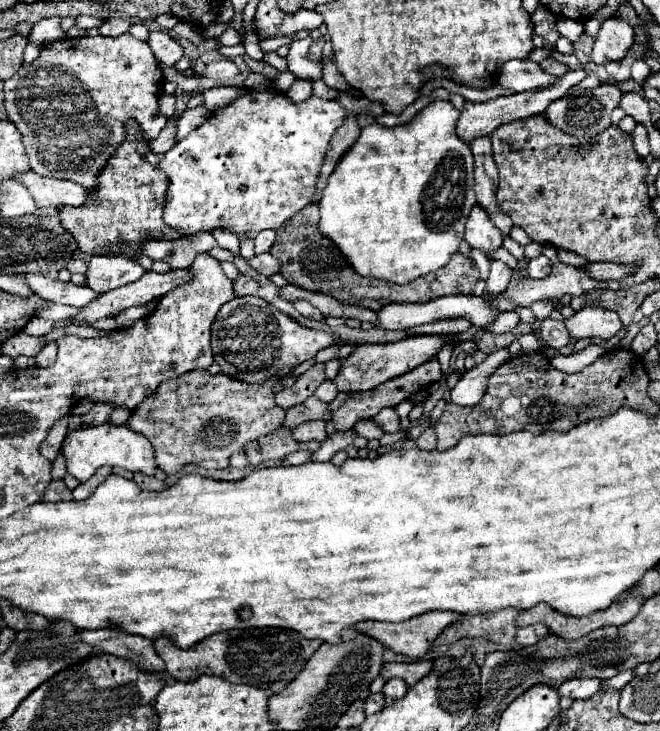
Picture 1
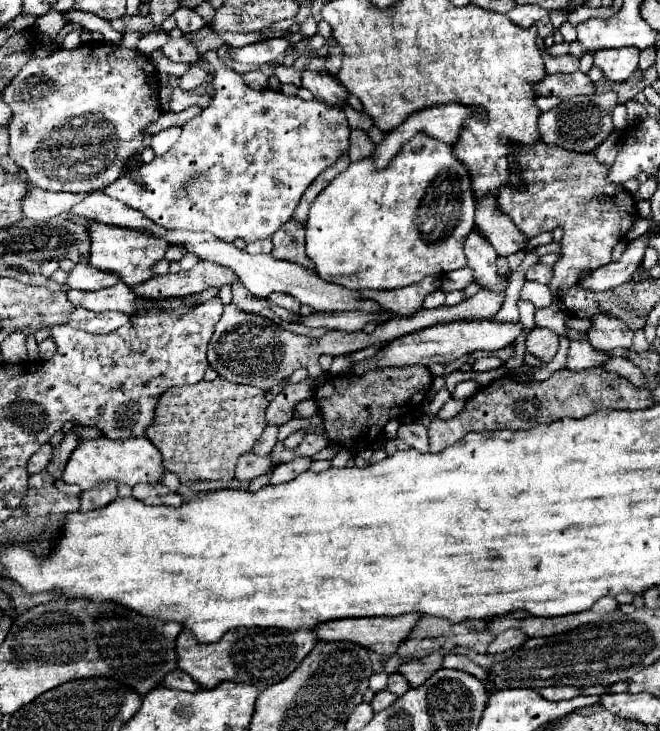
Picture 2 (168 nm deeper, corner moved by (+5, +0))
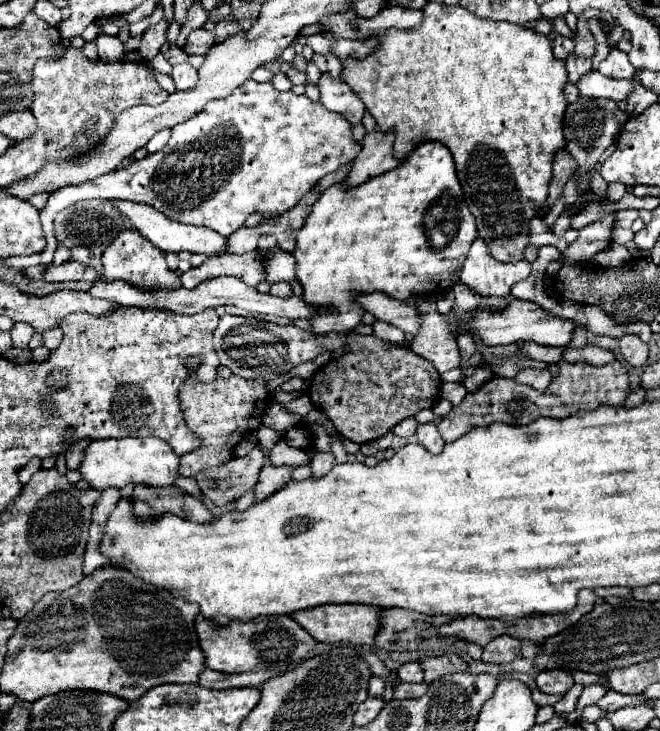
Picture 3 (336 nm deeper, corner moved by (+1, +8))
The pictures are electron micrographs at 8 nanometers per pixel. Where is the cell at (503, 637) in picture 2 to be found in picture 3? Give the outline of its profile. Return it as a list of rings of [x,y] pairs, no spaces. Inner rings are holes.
[[[496,636],[494,640],[490,640],[490,644],[486,644],[482,660],[484,662],[494,662],[494,664],[502,664],[502,662],[512,662],[520,652],[520,640],[514,636]]]

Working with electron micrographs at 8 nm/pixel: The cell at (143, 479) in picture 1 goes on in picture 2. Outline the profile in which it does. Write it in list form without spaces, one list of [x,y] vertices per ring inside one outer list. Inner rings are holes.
[[[136,484],[132,496],[144,504],[166,504],[166,506],[182,506],[182,498],[178,492],[168,490],[164,484]]]

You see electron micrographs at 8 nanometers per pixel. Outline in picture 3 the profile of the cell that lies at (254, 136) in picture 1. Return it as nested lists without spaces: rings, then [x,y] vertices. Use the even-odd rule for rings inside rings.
[[[246,80],[228,98],[212,100],[194,118],[174,126],[168,144],[160,152],[148,154],[146,158],[136,160],[126,168],[98,176],[90,184],[66,186],[58,192],[52,192],[46,206],[40,210],[42,229],[46,236],[42,266],[48,266],[52,262],[52,254],[57,248],[54,214],[80,200],[122,198],[132,202],[144,202],[172,220],[206,226],[222,236],[230,236],[232,232],[242,228],[250,214],[260,214],[262,218],[280,216],[288,208],[298,204],[300,198],[320,178],[324,178],[328,172],[334,172],[338,166],[352,162],[358,156],[358,150],[362,148],[360,142],[354,140],[352,128],[354,126],[348,124],[348,120],[342,120],[342,116],[326,110],[320,102],[314,102],[308,96],[296,96],[292,90],[280,92],[270,82],[262,84],[256,80]]]

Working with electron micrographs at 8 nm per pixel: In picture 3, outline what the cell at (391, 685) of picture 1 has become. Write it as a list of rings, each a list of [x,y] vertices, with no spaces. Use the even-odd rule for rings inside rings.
[[[406,662],[396,670],[400,682],[422,682],[422,668],[418,662]]]

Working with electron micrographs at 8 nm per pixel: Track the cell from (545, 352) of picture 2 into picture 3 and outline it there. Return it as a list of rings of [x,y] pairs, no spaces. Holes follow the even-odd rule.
[[[534,342],[524,344],[522,350],[532,358],[532,360],[540,360],[540,362],[558,362],[562,358],[562,348],[546,348],[546,346],[538,346]]]

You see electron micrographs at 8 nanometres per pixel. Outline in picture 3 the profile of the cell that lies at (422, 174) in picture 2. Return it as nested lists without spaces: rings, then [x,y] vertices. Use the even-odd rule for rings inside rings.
[[[428,140],[428,142],[422,142],[420,146],[414,148],[414,152],[400,164],[396,166],[394,170],[388,170],[376,178],[370,178],[368,182],[360,184],[360,186],[346,186],[346,182],[338,182],[338,184],[332,184],[330,188],[326,188],[320,196],[320,200],[312,206],[312,212],[308,214],[306,222],[304,222],[304,228],[298,232],[296,236],[296,250],[292,252],[294,258],[296,258],[296,274],[298,274],[298,282],[302,284],[304,288],[304,300],[314,304],[314,306],[334,306],[338,312],[334,314],[316,314],[314,318],[310,318],[312,322],[312,330],[314,334],[324,334],[324,332],[344,332],[344,330],[350,330],[354,326],[360,324],[362,320],[362,314],[364,310],[358,306],[358,304],[350,304],[350,300],[358,294],[358,292],[384,292],[396,300],[406,300],[410,296],[420,296],[420,294],[444,294],[448,290],[444,288],[450,288],[454,282],[460,280],[460,270],[462,270],[462,264],[466,260],[466,254],[468,254],[468,248],[472,244],[472,240],[478,236],[476,232],[476,224],[474,224],[474,216],[472,212],[466,208],[466,202],[464,202],[464,196],[462,196],[462,186],[460,186],[460,180],[458,180],[458,174],[456,174],[456,168],[454,168],[454,160],[450,156],[450,150],[446,146],[442,146],[442,142],[438,140]]]

